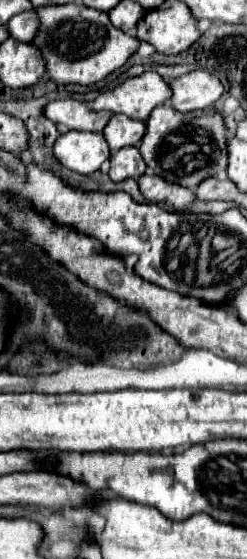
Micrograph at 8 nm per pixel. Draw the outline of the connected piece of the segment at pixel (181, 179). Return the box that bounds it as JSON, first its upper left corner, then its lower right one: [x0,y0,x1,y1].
[140,105,228,187]

